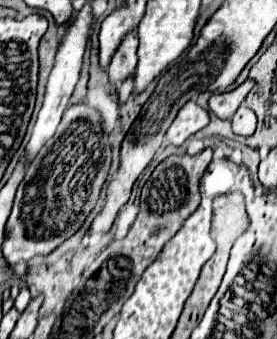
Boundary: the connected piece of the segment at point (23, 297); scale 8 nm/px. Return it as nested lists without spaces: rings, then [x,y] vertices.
[[[20,281],[20,293],[18,293],[18,297],[16,297],[16,309],[22,313],[22,311],[26,309],[28,301],[30,301],[30,291],[28,291],[28,285],[26,285],[26,281]]]

